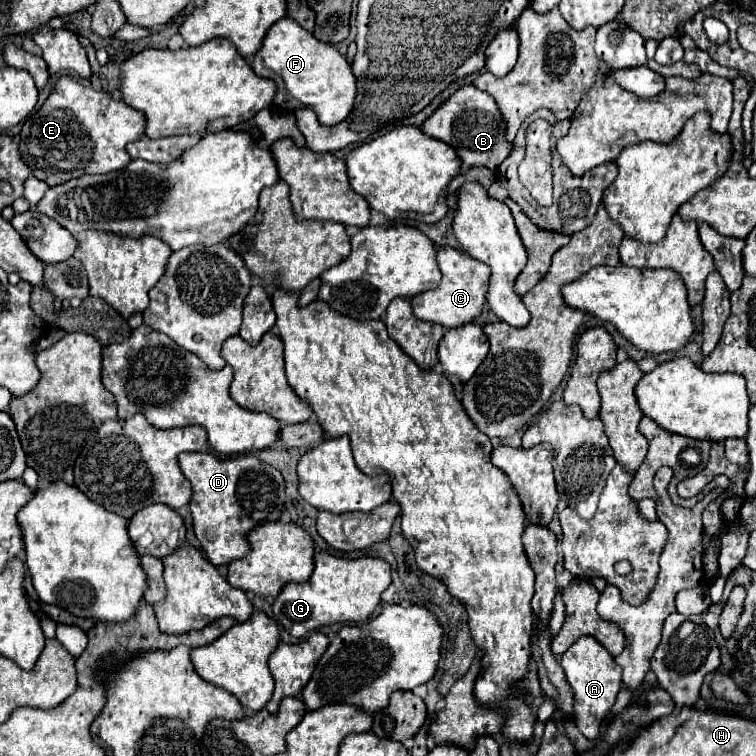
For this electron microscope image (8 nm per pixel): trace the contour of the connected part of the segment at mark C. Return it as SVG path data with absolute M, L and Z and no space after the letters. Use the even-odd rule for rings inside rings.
M445 245L437 251L437 263L443 273L443 279L437 289L425 291L419 297L411 299L413 313L423 321L439 323L447 329L459 327L465 323L473 323L475 319L479 319L479 315L483 313L483 307L487 303L487 287L489 287L491 269L487 265L483 265L481 261L471 259L467 253L457 251L449 245Z

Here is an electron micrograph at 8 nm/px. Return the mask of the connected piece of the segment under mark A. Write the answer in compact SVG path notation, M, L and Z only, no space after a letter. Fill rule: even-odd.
M581 637L577 639L561 657L561 667L565 671L565 679L573 689L573 709L575 709L575 723L577 729L587 737L595 739L599 735L599 727L609 715L615 697L621 689L621 669L615 665L611 653L595 639L595 637Z

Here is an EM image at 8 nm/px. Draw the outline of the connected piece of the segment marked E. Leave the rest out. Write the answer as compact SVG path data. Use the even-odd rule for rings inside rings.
M65 75L57 81L53 93L39 111L33 111L21 127L19 151L33 177L47 185L61 185L87 173L111 173L129 165L125 151L129 141L145 135L145 117L125 101L115 101L109 93L89 89Z

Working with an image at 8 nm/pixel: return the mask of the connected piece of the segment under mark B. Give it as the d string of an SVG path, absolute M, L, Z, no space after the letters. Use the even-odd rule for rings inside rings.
M475 85L461 87L451 95L421 127L423 133L437 137L451 145L461 157L465 167L487 167L495 171L515 149L513 143L505 139L505 123L501 119L499 107L489 93L477 89Z

